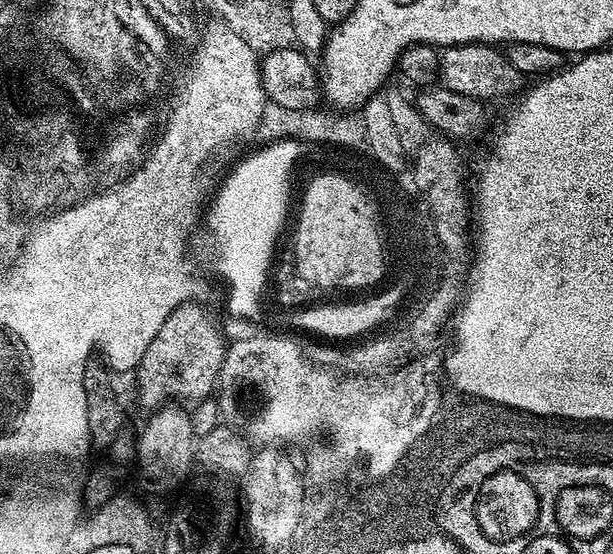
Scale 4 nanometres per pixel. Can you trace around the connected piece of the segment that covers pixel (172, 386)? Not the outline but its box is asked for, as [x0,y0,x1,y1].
[137,302,225,409]

